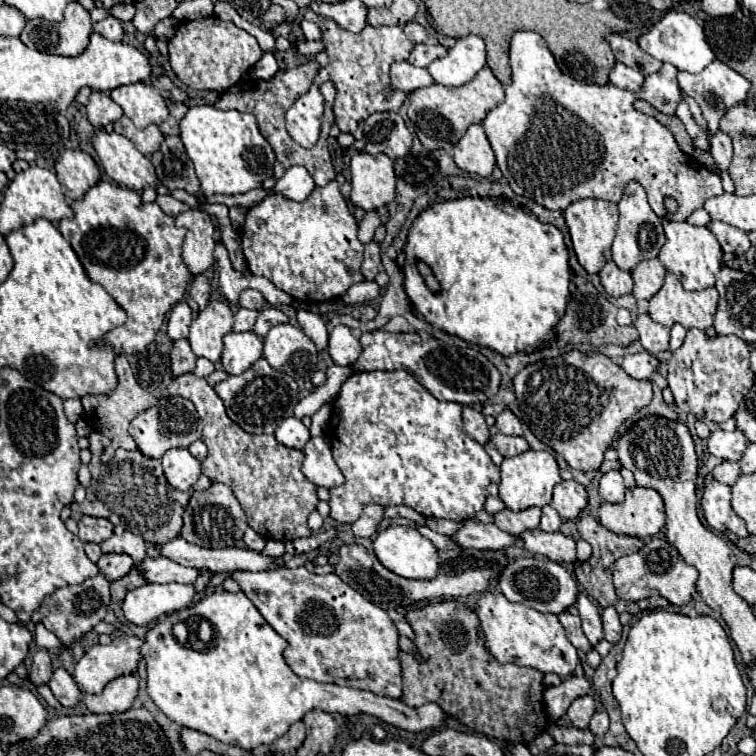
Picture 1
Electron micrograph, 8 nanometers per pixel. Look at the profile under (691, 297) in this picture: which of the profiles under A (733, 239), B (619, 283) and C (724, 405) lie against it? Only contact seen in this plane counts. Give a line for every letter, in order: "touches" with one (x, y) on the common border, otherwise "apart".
A: apart
B: apart
C: touches (698, 328)

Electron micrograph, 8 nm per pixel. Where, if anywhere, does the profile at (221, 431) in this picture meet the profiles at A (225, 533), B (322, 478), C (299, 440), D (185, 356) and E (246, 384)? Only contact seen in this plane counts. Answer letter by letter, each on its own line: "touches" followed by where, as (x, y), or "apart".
A: touches (236, 499)
B: touches (304, 474)
C: touches (284, 444)
D: touches (182, 374)
E: touches (233, 420)

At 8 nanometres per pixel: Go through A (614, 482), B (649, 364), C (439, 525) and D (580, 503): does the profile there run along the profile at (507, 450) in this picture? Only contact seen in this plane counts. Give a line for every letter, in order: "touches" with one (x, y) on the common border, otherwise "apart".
A: apart
B: apart
C: apart
D: apart

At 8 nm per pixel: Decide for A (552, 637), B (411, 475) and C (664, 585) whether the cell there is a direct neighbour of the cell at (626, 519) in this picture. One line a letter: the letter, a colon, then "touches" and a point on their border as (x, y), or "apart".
A: apart
B: apart
C: touches (653, 536)

